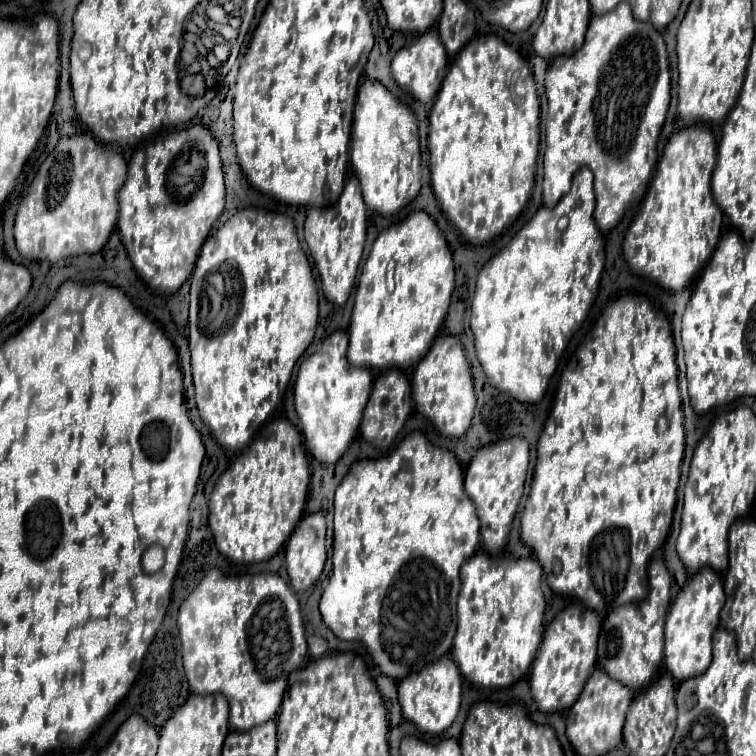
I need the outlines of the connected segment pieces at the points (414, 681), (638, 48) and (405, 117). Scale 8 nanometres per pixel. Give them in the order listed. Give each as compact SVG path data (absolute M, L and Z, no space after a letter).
M443 657L435 665L423 669L417 675L409 675L403 679L399 685L399 703L403 717L417 725L419 731L429 733L429 735L441 735L449 725L455 721L459 707L461 707L461 675L457 665L449 659Z
M619 3L619 7L615 7L607 15L593 17L591 23L589 23L583 47L575 55L553 59L549 63L549 71L547 71L547 77L545 77L545 91L547 91L547 101L549 101L549 113L547 113L547 149L545 149L545 161L543 161L543 165L545 165L545 175L543 175L543 207L555 207L555 203L559 203L559 199L571 189L573 175L581 167L587 167L595 175L595 197L597 197L595 223L597 223L597 227L599 227L599 231L603 235L609 235L611 229L621 223L621 219L625 217L627 209L631 205L639 203L645 197L645 193L647 193L649 181L653 177L653 171L655 171L655 165L657 165L657 159L659 159L659 151L657 151L659 133L661 133L661 127L663 127L663 121L665 121L665 115L667 115L667 107L669 107L669 99L671 99L669 97L669 83L671 83L671 77L669 77L667 51L665 51L663 37L653 29L651 23L637 21L633 17L633 13L631 13L629 3Z
M363 81L357 93L351 131L351 165L359 179L365 205L383 217L403 209L421 189L417 119L413 111L391 95L379 81Z

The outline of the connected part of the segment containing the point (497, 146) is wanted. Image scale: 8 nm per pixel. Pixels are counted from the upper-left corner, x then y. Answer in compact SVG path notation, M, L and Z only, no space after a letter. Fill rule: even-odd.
M479 35L475 39L471 39L471 43L467 43L467 47L463 47L463 51L459 55L455 55L447 77L443 79L441 91L435 99L435 105L429 113L429 163L431 163L431 185L435 191L435 197L443 209L443 213L449 217L449 221L459 229L459 233L473 245L481 245L481 243L489 243L493 237L497 237L507 225L511 225L519 213L523 211L523 207L527 205L529 197L531 197L531 189L535 185L535 171L537 171L537 155L539 155L539 97L537 97L537 89L535 89L535 81L533 81L533 73L529 69L529 65L523 61L523 57L509 47L501 37L495 35Z

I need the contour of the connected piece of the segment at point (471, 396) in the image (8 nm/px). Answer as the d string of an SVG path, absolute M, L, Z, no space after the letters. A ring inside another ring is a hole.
M441 335L413 373L413 401L417 411L433 423L443 437L461 437L471 427L475 411L475 389L463 345L453 335Z

